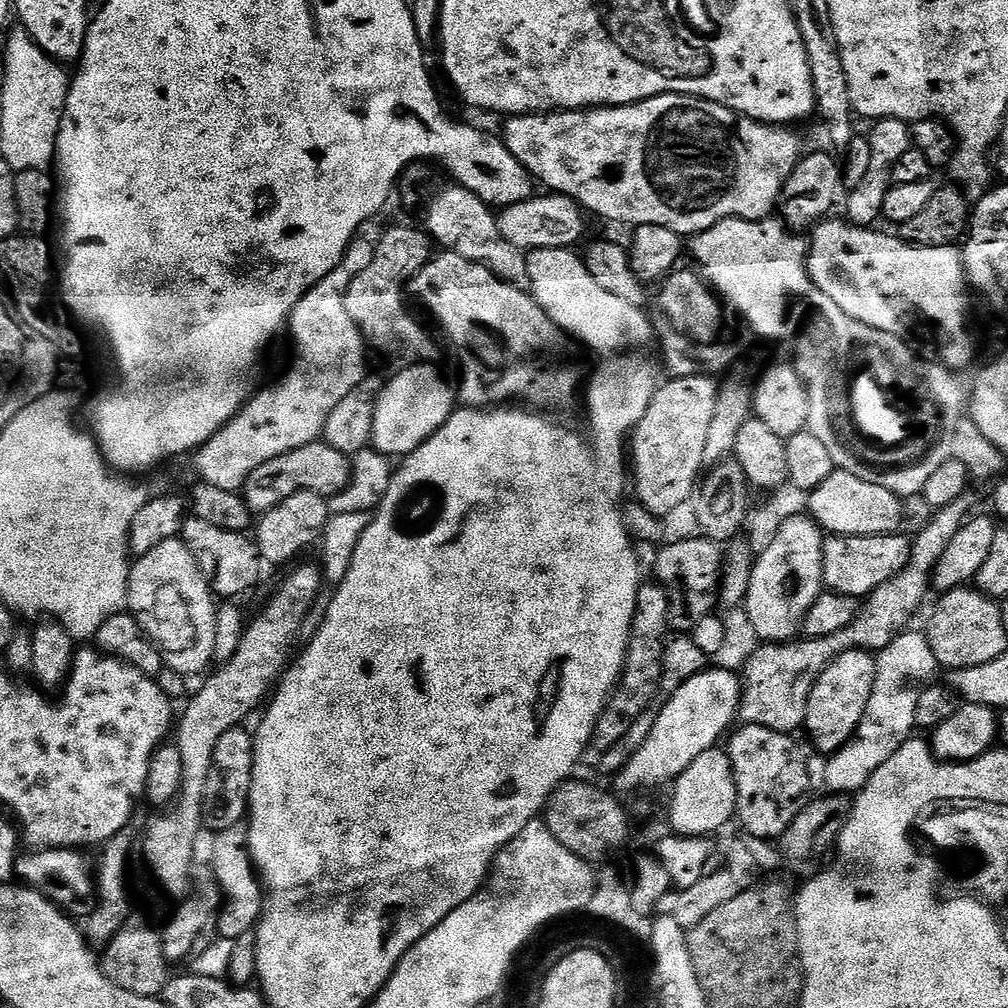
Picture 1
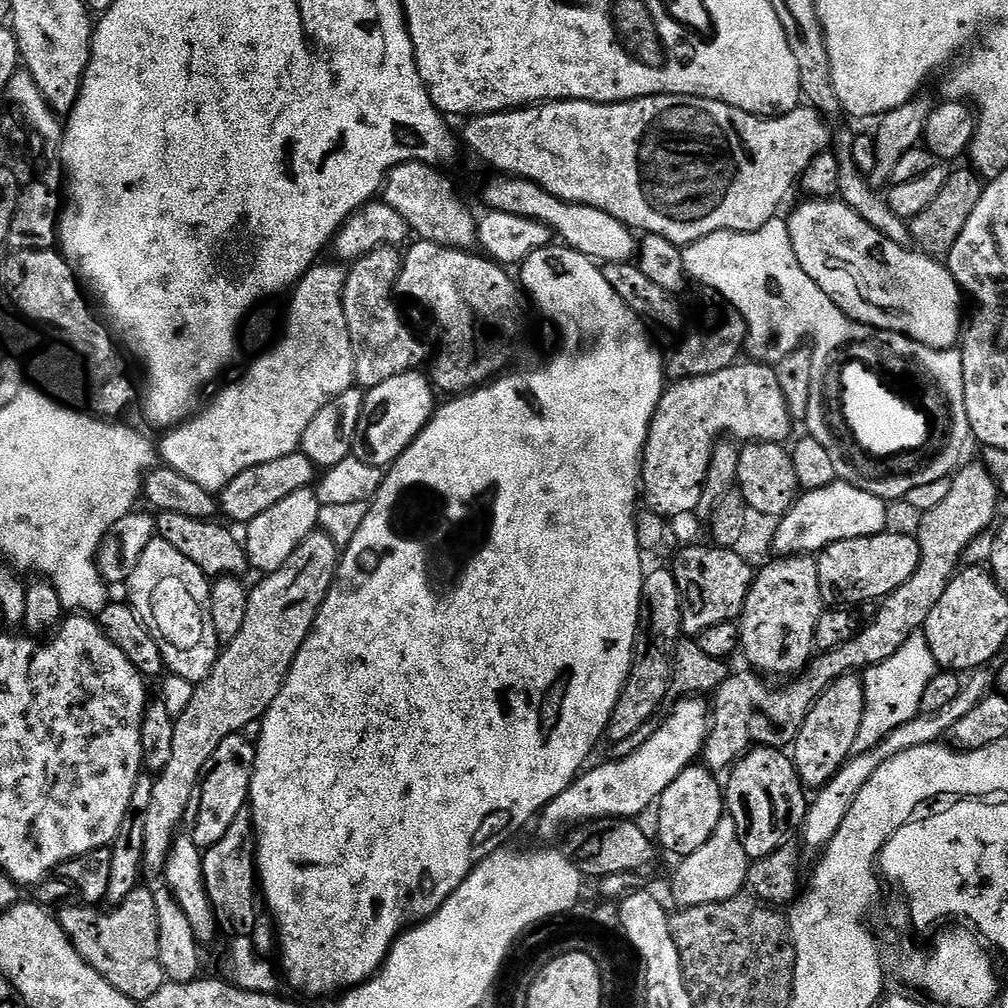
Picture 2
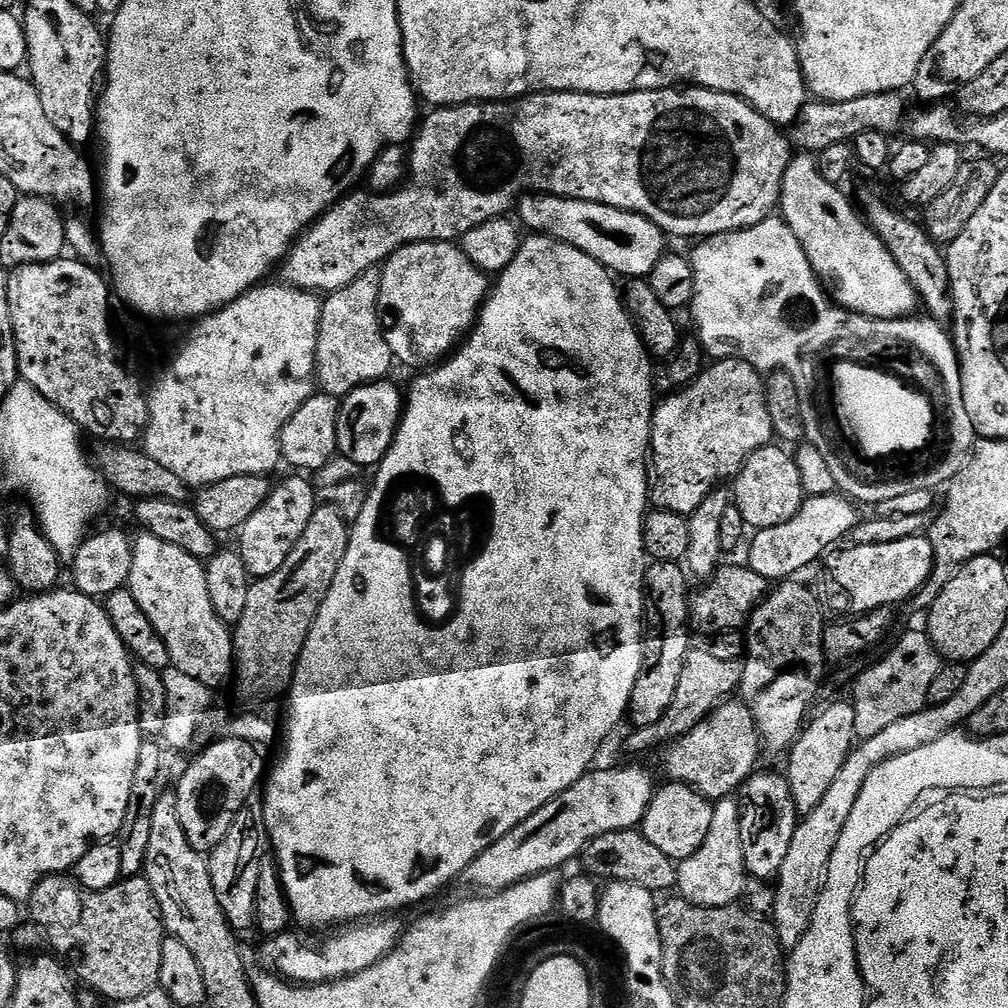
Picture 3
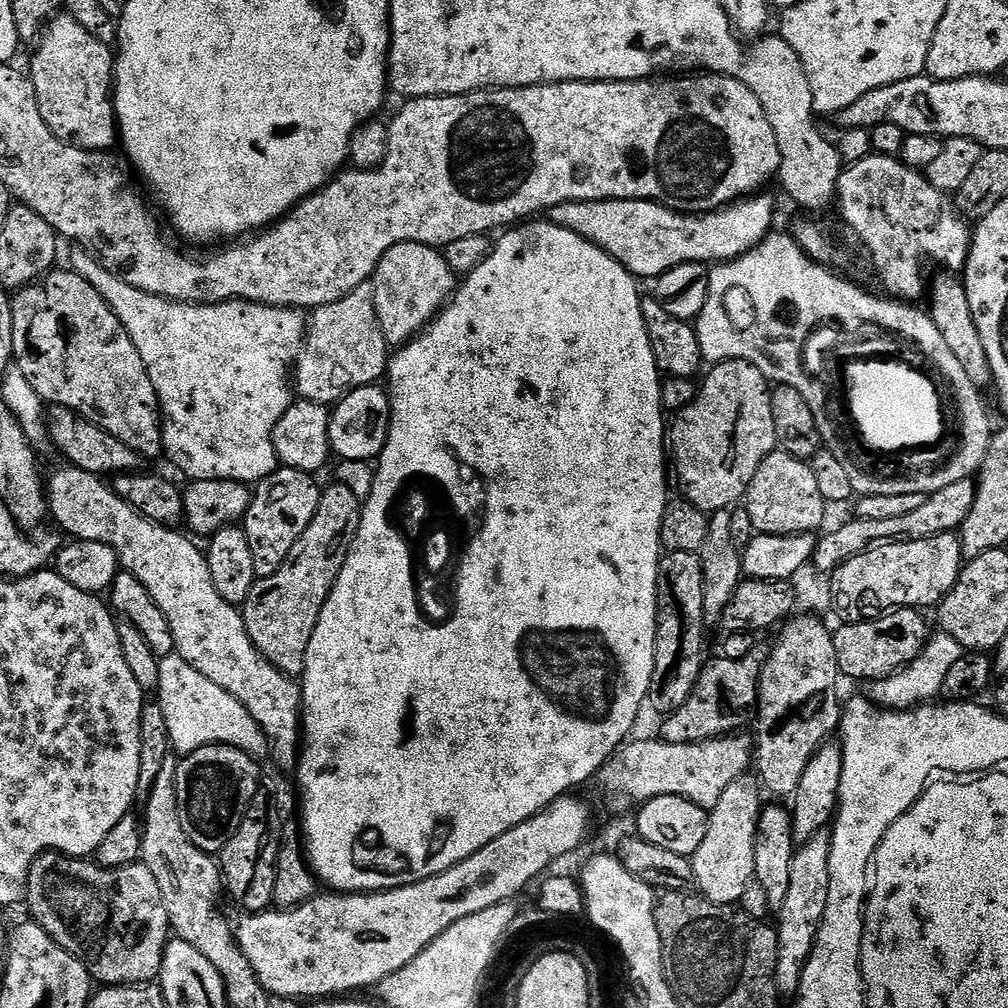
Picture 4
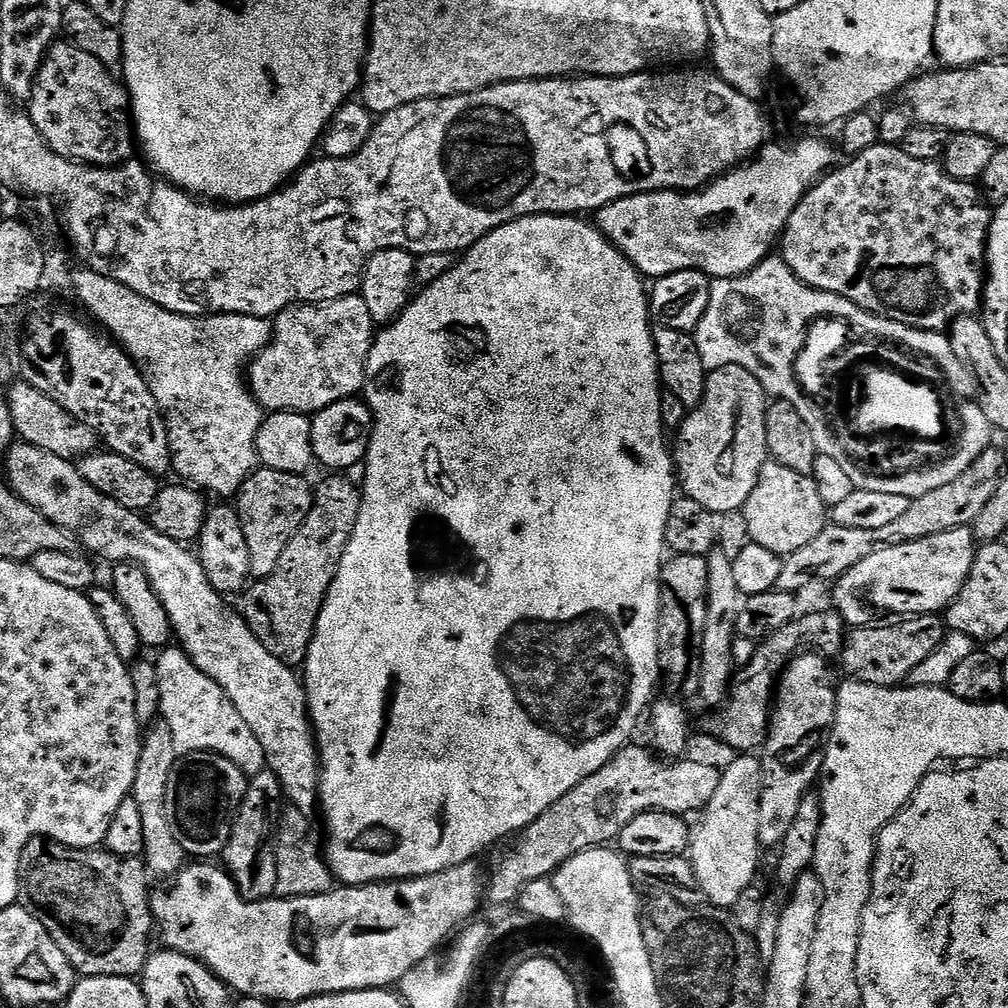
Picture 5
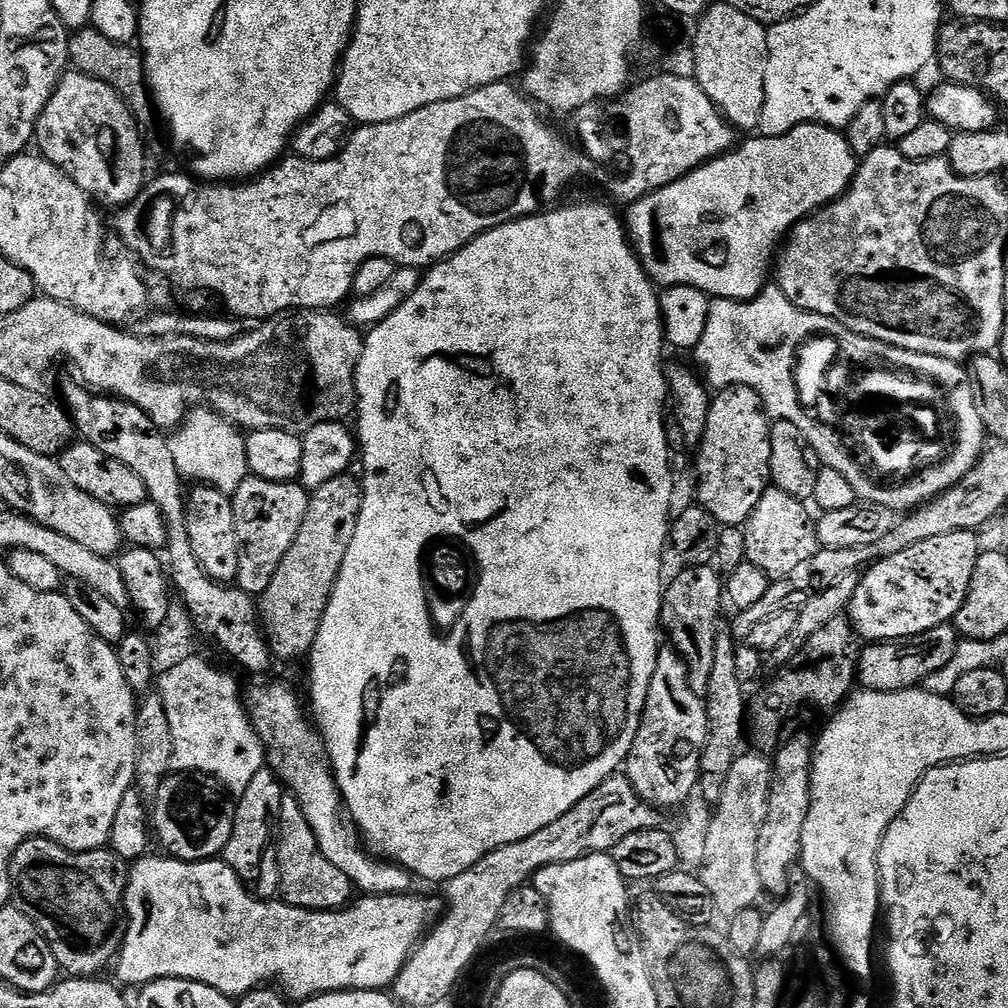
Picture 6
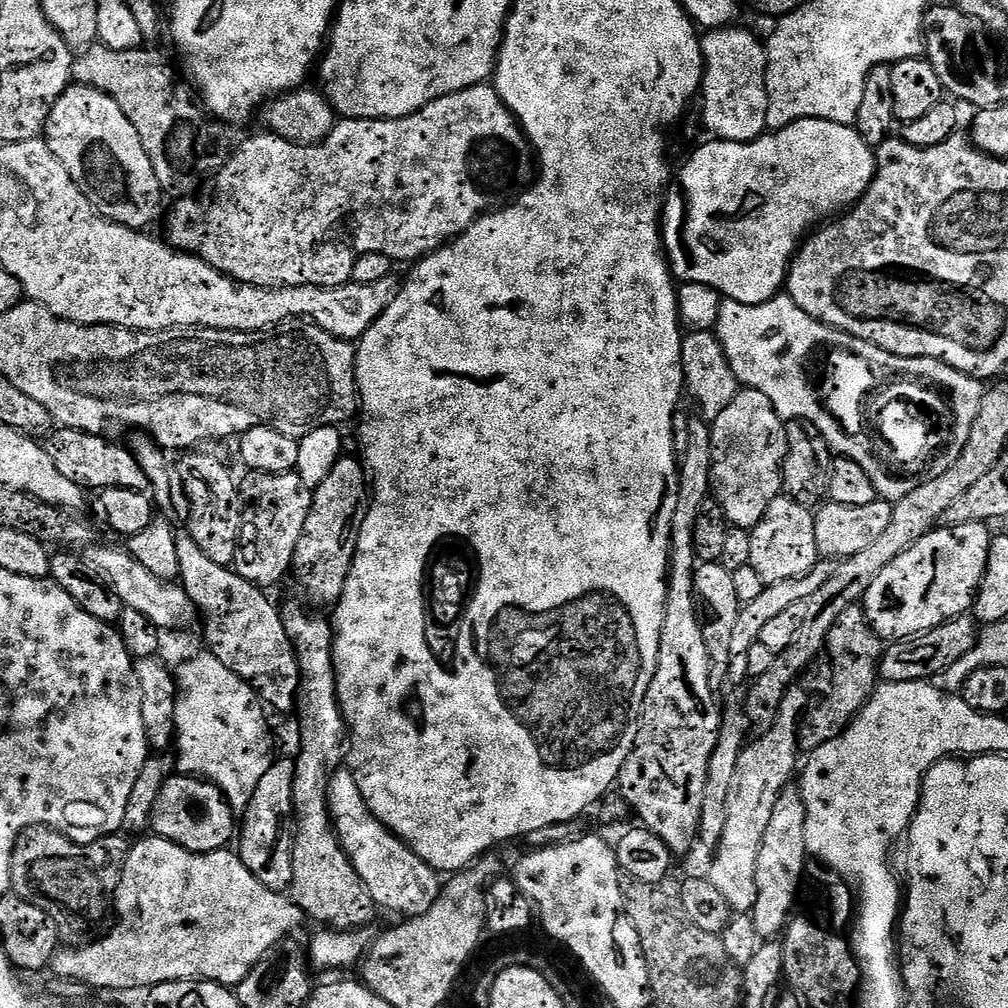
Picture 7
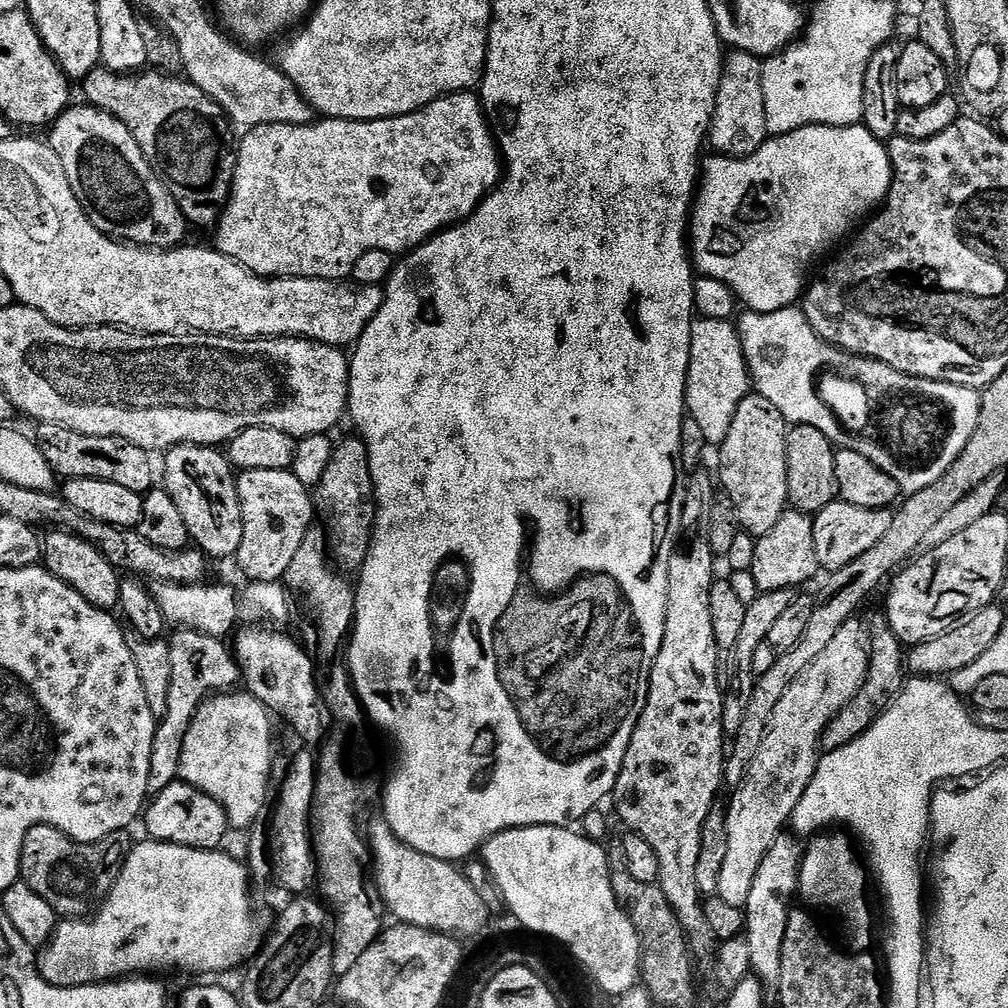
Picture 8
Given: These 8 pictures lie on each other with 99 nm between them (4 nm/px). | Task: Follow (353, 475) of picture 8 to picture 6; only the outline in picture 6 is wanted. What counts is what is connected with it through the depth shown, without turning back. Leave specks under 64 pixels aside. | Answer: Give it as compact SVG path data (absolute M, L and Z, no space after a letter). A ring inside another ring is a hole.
M352 474L330 478L330 482L311 493L302 530L298 530L294 546L286 550L286 558L276 573L265 583L268 585L264 588L264 600L262 596L262 624L269 636L271 651L279 659L281 656L292 660L311 653L346 552L350 550L350 542L354 542L363 501L363 483Z

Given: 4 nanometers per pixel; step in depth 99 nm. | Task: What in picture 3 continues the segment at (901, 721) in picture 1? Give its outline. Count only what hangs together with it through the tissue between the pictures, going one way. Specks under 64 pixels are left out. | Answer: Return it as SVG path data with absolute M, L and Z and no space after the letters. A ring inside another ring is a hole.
M927 631L908 632L896 644L896 649L889 656L881 658L877 664L872 664L856 680L856 685L852 688L851 699L856 705L856 735L863 738L879 734L886 730L886 726L891 726L898 722L898 718L906 718L910 714L920 711L928 704L930 686L934 683L934 678L938 678L942 667L942 657L932 644Z

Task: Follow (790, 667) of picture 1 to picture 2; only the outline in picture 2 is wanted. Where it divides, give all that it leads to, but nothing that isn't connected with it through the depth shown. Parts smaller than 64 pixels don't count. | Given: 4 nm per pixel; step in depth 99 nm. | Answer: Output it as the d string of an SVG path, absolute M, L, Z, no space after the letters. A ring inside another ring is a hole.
M965 463L951 477L950 495L940 505L934 506L934 510L925 512L919 517L918 539L922 545L922 555L918 570L914 574L910 574L910 578L906 582L902 582L902 586L898 586L898 590L894 590L879 601L877 608L880 609L877 610L876 617L869 624L867 621L866 626L861 627L860 633L854 638L850 638L850 642L844 642L842 646L834 646L834 650L829 652L813 655L812 663L789 683L793 683L789 688L771 688L768 685L771 683L763 675L752 670L747 670L748 672L733 671L726 678L726 682L722 682L722 686L714 693L716 704L714 700L708 741L705 742L702 753L703 763L707 767L717 774L724 774L753 746L784 750L795 744L798 734L802 730L802 722L806 722L806 714L810 714L810 710L818 702L818 698L822 698L824 691L835 680L843 676L863 673L865 668L873 668L878 666L878 662L886 662L886 658L891 658L902 646L906 646L906 638L910 638L910 634L923 629L926 618L930 618L930 610L934 610L934 605L942 599L942 594L946 594L946 586L961 567L967 547L980 534L989 531L997 523L996 507L1002 502L999 485L983 463L967 464Z

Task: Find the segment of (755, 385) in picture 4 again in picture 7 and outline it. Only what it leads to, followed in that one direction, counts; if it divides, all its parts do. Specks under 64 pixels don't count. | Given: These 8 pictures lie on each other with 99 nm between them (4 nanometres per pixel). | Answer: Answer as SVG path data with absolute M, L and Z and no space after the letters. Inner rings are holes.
M740 388L732 402L720 414L716 420L711 421L712 429L712 491L719 511L725 521L732 528L751 530L766 514L770 502L781 495L782 469L786 446L786 424L780 419L772 404L768 403L766 394L762 390Z

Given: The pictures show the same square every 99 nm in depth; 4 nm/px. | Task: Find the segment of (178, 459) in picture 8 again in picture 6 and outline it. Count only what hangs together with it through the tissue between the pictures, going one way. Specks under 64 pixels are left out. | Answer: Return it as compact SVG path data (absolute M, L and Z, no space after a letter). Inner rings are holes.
M200 486L188 504L188 529L192 549L215 580L232 582L242 568L242 529L233 497L221 488Z

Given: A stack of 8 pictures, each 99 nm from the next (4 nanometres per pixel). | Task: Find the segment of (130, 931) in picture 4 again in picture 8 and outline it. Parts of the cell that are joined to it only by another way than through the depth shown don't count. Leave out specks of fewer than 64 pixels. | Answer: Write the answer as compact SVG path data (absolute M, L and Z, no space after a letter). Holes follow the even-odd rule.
M49 825L34 826L20 846L19 879L38 898L48 903L56 911L57 917L87 917L93 909L104 903L108 892L115 886L126 855L126 845L120 838L115 834L91 844L80 844Z

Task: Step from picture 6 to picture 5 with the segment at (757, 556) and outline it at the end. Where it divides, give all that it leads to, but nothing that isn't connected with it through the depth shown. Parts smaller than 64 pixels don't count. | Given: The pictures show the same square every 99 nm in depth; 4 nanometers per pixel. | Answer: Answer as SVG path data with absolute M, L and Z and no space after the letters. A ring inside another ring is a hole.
M769 462L762 466L758 486L754 486L750 498L746 498L742 519L751 543L766 546L775 556L787 558L822 534L826 527L826 505L812 476L798 474L798 470L790 470L790 466Z

